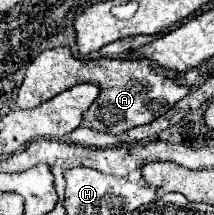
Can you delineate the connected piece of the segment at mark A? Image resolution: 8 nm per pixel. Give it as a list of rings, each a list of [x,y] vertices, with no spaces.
[[[57,46],[43,50],[27,68],[25,80],[19,88],[17,106],[19,108],[35,108],[41,102],[61,94],[65,88],[71,88],[79,82],[97,82],[101,86],[101,96],[91,104],[85,112],[85,126],[97,132],[121,134],[129,128],[143,126],[163,116],[169,108],[173,108],[185,94],[189,94],[187,86],[177,84],[163,72],[151,66],[147,58],[141,60],[119,60],[119,58],[77,58],[71,54],[69,46]]]

